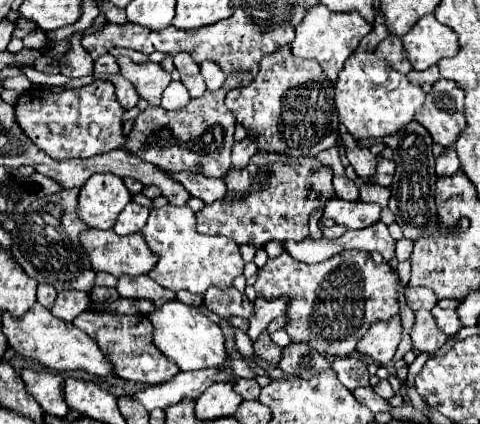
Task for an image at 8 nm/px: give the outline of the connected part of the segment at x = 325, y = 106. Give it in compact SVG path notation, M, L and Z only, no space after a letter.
M290 45L264 55L260 73L248 89L228 93L226 105L256 139L258 149L288 153L290 157L316 157L320 151L338 145L338 113L334 107L334 85L316 59L294 57Z

